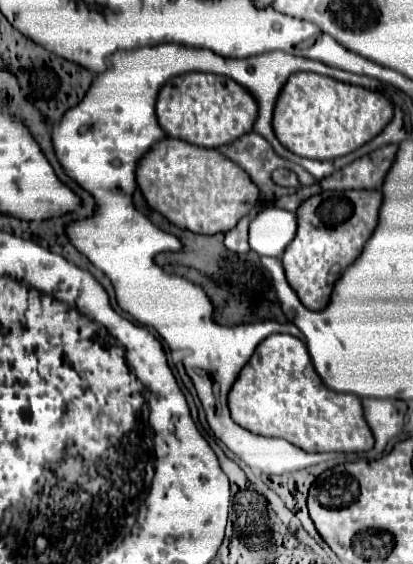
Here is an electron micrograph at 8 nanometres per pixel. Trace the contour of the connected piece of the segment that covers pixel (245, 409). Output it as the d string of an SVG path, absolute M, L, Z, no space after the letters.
M271 335L255 349L231 387L229 409L233 421L243 429L255 435L281 437L313 453L369 451L375 443L363 417L361 399L325 387L311 365L307 345L293 335Z

